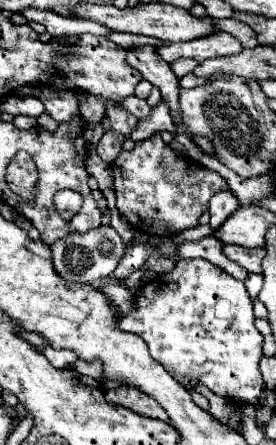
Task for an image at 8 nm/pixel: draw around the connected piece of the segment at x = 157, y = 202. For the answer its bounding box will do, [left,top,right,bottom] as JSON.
[110,135,228,239]

